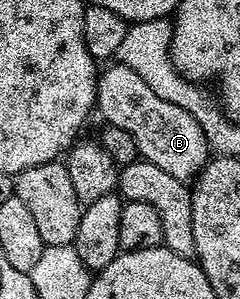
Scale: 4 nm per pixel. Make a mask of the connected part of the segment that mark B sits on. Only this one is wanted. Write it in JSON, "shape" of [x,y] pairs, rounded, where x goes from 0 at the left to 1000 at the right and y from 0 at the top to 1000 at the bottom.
{"shape":[[[471,211],[438,227],[417,234],[404,264],[400,375],[421,375],[450,415],[529,438],[529,452],[563,465],[563,492],[600,535],[646,545],[646,559],[696,572],[696,585],[729,585],[750,605],[788,612],[817,599],[879,532],[846,425],[829,425],[763,358],[663,331],[663,318],[546,237],[546,224]]]}

